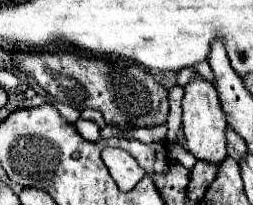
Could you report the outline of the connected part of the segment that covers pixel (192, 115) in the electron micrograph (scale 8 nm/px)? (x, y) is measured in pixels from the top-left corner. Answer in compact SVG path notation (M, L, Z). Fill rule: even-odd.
M202 76L194 78L190 84L186 84L182 110L184 110L182 130L184 130L184 136L186 136L186 148L198 160L204 160L204 162L210 162L210 164L220 164L226 158L226 136L224 136L226 116L224 116L220 102L218 102L216 88L208 80L204 80Z

